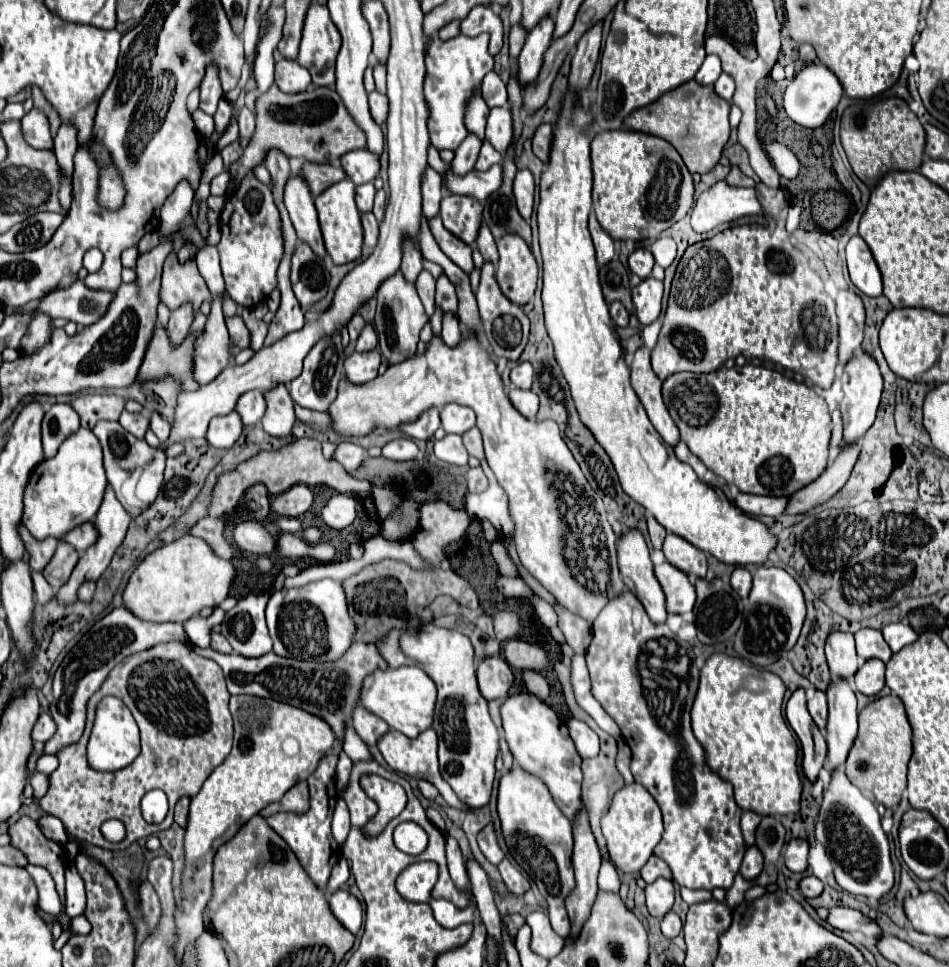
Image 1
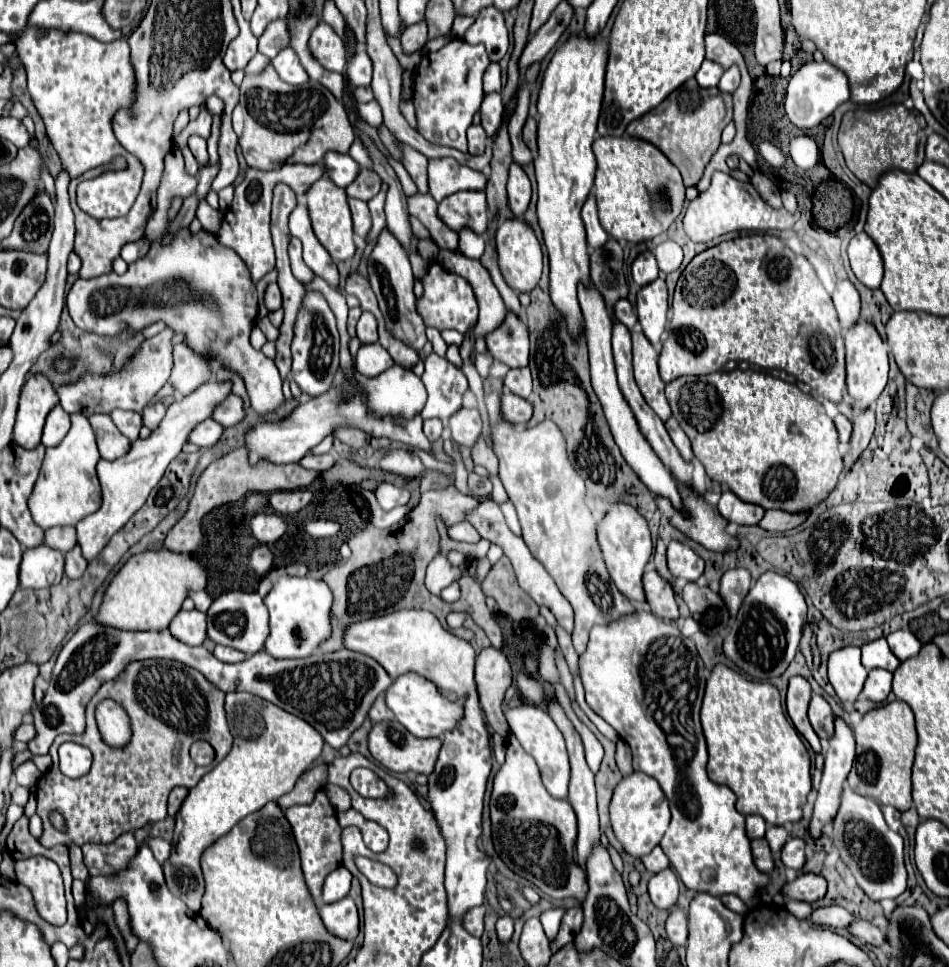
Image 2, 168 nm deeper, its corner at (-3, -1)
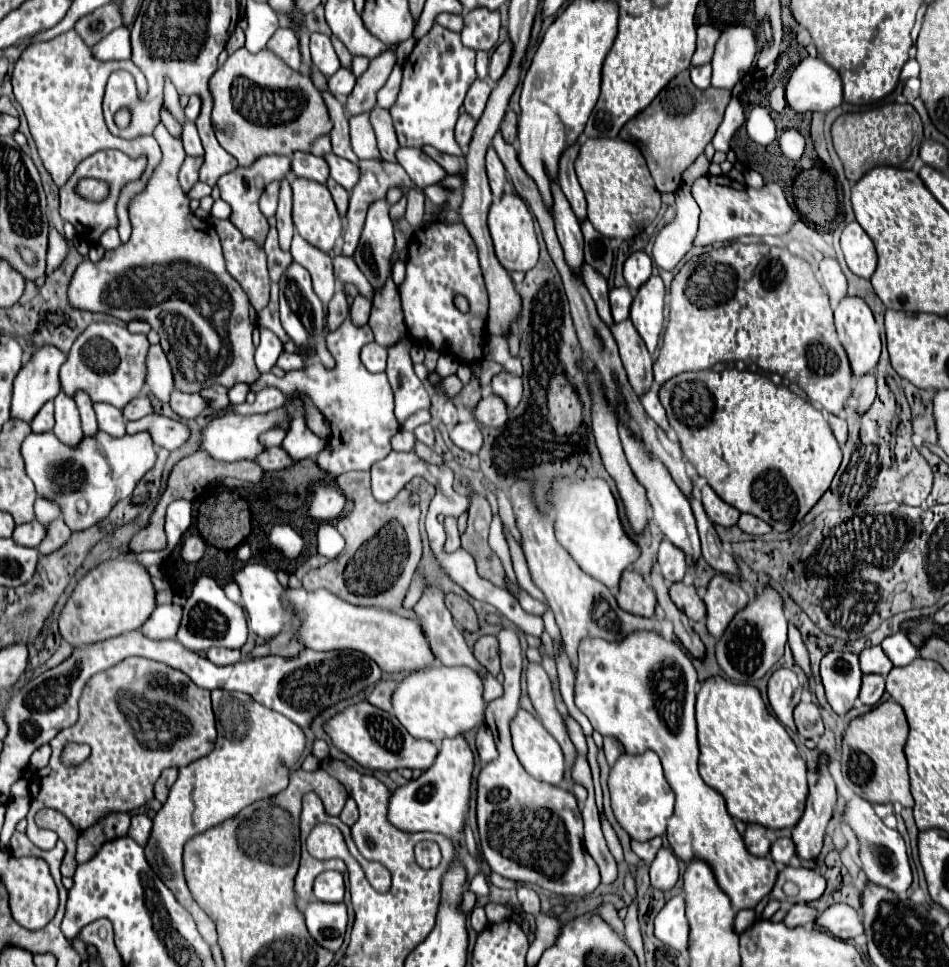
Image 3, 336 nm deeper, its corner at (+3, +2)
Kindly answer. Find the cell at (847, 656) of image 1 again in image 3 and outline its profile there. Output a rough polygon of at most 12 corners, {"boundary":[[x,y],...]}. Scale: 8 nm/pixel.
{"boundary":[[829,652],[821,660],[825,696],[847,714],[861,688],[859,658]]}

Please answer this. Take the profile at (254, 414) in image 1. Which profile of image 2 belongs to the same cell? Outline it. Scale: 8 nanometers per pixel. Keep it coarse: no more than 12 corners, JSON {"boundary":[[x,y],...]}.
{"boundary":[[229,395],[213,419],[233,427],[245,419],[247,411],[239,395]]}

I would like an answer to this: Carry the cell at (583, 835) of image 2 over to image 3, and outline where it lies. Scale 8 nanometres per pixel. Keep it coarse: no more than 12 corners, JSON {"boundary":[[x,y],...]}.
{"boundary":[[527,662],[527,692],[543,726],[565,754],[571,782],[575,746],[555,708],[541,664]]}

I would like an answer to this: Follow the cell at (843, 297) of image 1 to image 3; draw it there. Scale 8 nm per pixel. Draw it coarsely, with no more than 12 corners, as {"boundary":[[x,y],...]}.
{"boundary":[[823,258],[823,286],[835,308],[847,278],[835,258]]}

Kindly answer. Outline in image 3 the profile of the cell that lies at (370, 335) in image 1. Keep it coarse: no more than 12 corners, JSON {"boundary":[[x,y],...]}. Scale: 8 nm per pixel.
{"boundary":[[357,294],[351,306],[355,324],[367,324],[371,302]]}

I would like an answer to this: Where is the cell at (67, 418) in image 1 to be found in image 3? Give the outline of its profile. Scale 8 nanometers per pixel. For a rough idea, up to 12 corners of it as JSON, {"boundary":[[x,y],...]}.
{"boundary":[[47,402],[31,420],[33,432],[53,430],[53,402]]}

